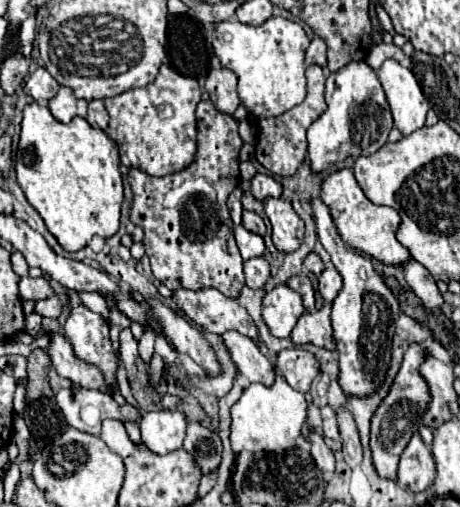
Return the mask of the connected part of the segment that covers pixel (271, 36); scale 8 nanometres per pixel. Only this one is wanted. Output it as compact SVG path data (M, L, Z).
M270 18L262 26L248 26L238 20L226 20L216 26L212 44L220 66L232 70L238 76L240 104L248 114L256 118L274 118L304 100L304 52L310 44L310 38L298 22Z

